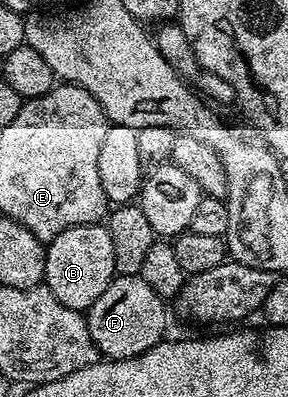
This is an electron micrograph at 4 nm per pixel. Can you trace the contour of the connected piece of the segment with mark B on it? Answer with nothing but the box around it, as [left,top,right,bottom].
[44,223,114,313]

